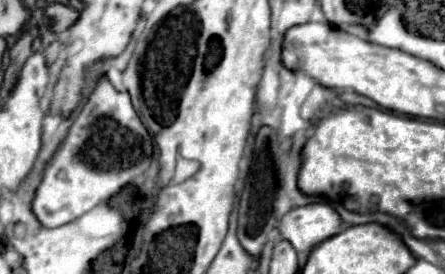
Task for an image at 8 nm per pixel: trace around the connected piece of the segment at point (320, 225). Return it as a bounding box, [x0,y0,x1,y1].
[281,202,343,252]

